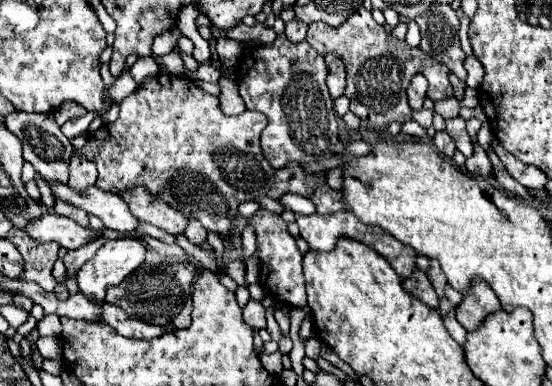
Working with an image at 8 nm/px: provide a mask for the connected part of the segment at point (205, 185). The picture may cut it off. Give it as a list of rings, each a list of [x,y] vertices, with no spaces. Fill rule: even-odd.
[[[157,74],[157,78],[149,78],[145,80],[131,96],[127,96],[121,104],[119,104],[119,118],[117,122],[113,124],[107,124],[103,128],[99,128],[97,132],[93,132],[87,140],[87,144],[81,148],[81,154],[83,156],[95,156],[95,164],[97,164],[97,170],[99,170],[99,178],[97,178],[97,186],[101,190],[123,190],[123,188],[129,188],[129,186],[137,186],[137,184],[143,184],[145,188],[149,188],[151,194],[163,198],[165,202],[173,204],[175,198],[181,200],[181,212],[187,216],[187,218],[195,218],[203,224],[205,230],[213,230],[221,236],[227,236],[231,232],[231,224],[233,224],[233,216],[237,212],[237,204],[243,202],[243,200],[253,200],[261,194],[267,194],[275,184],[275,174],[279,170],[275,170],[263,156],[261,152],[261,146],[259,146],[259,138],[261,138],[261,132],[265,130],[265,114],[257,112],[257,110],[245,110],[243,114],[239,116],[225,116],[221,110],[219,110],[219,98],[217,96],[211,96],[211,94],[205,94],[201,88],[197,88],[193,84],[193,80],[185,80],[185,78],[179,78],[175,74]]]

